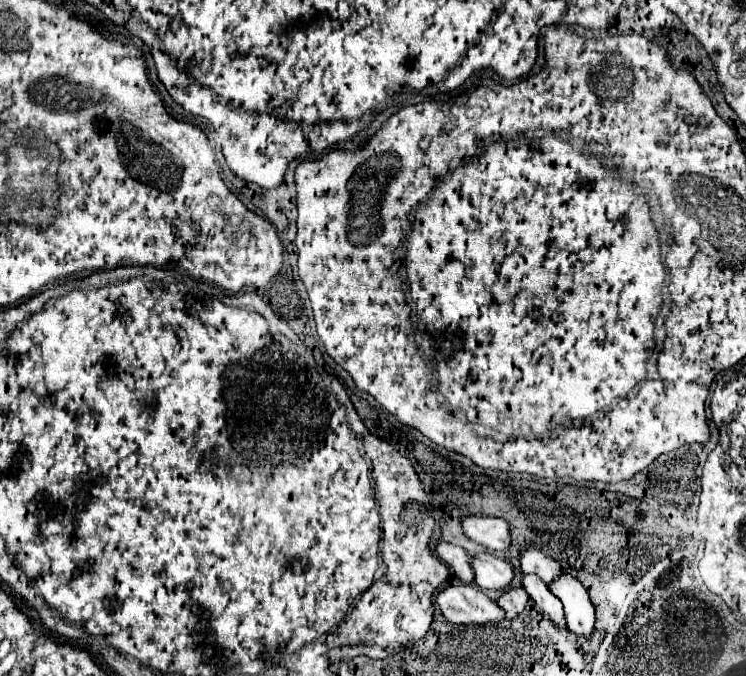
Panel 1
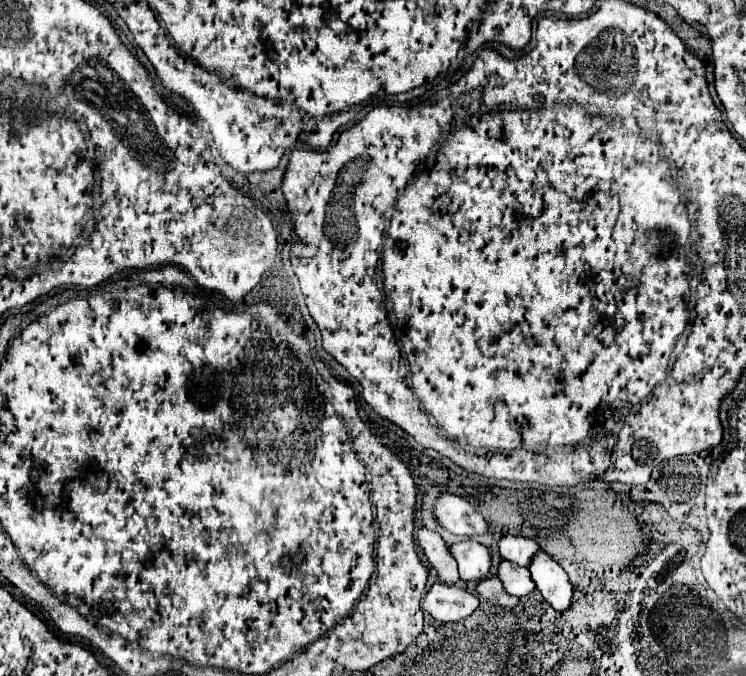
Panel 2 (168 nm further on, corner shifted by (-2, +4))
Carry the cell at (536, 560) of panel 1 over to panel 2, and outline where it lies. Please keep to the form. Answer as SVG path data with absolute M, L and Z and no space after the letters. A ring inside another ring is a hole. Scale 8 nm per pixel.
M505 535L499 539L497 543L497 555L501 559L513 561L517 565L527 567L531 557L539 551L539 545L533 539L527 537L513 537L513 535Z

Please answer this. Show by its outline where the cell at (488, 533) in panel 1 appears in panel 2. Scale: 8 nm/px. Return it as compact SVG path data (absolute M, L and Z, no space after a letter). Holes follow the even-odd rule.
M451 493L435 499L433 517L443 529L459 537L473 537L487 531L487 521L463 497Z

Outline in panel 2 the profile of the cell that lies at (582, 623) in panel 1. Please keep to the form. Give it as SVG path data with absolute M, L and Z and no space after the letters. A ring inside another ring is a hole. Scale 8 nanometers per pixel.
M539 551L537 555L533 555L533 561L529 563L529 573L533 577L535 589L553 609L565 611L571 605L573 587L569 583L569 577L561 569L561 565L553 561L547 553Z

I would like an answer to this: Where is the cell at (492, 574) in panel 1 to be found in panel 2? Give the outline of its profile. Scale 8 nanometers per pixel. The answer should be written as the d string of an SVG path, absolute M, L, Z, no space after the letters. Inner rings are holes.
M465 539L465 541L451 545L449 553L453 553L453 557L459 565L459 577L463 581L477 583L489 575L491 555L489 555L489 549L485 545Z

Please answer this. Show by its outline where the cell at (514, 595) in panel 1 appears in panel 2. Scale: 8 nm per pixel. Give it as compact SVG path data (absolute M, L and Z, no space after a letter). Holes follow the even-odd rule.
M485 577L483 581L477 583L475 587L475 593L485 599L487 603L491 605L501 605L501 607L507 607L507 609L513 609L513 605L517 603L517 597L505 593L501 581L497 577Z

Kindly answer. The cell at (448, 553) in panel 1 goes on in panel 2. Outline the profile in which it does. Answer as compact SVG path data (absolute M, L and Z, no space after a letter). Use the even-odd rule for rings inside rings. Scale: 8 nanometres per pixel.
M419 527L417 529L417 543L423 549L427 561L431 563L431 567L437 571L439 579L447 585L453 585L459 581L459 571L457 571L457 563L451 557L447 545L443 543L443 539L429 531L427 527Z

